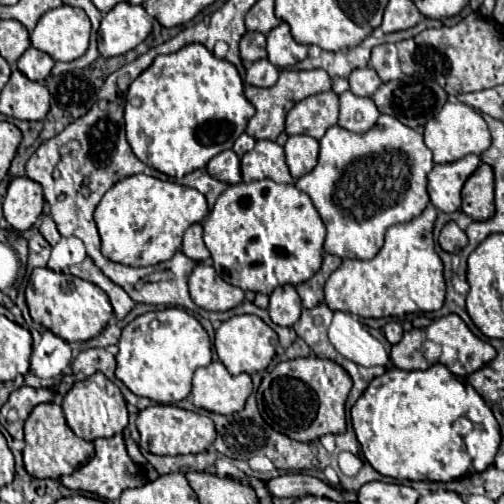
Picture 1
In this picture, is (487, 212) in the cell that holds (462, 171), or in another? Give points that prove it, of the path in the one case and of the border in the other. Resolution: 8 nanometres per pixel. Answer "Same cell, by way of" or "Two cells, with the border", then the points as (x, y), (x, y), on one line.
Two cells, with the border (461, 211), (463, 186), (475, 174), (482, 163)

